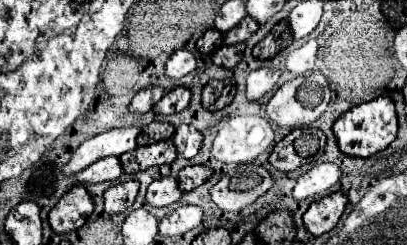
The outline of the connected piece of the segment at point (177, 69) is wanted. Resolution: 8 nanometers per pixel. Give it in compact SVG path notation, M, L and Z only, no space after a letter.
M177 50L165 64L165 76L171 80L187 76L191 70L195 70L195 56L187 50Z

